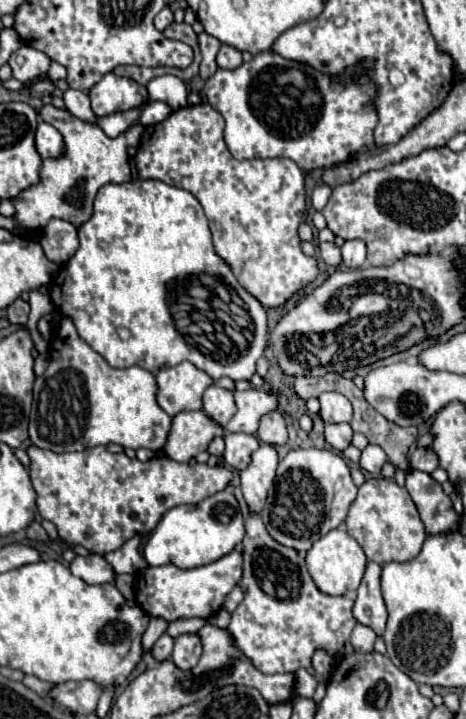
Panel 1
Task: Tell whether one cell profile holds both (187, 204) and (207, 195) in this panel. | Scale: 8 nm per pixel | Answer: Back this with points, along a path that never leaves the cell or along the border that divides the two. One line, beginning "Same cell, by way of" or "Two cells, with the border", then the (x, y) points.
Two cells, with the border (139, 179), (160, 180), (165, 182), (165, 184), (177, 186), (177, 188), (183, 188), (183, 190), (191, 192), (203, 207), (212, 234), (215, 252)

